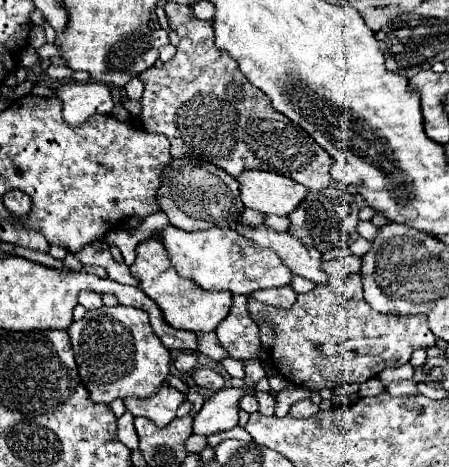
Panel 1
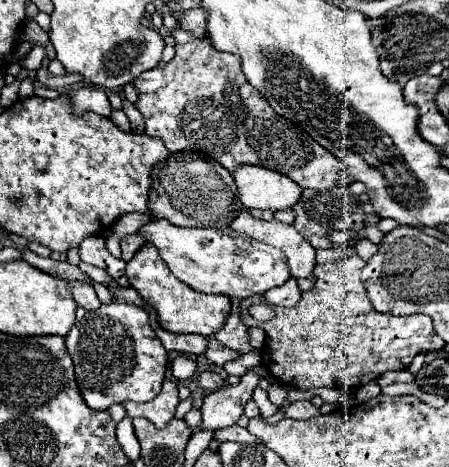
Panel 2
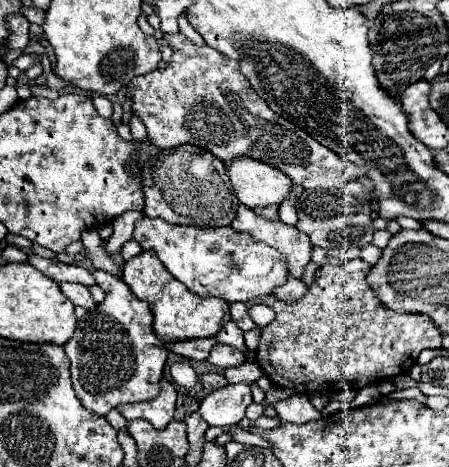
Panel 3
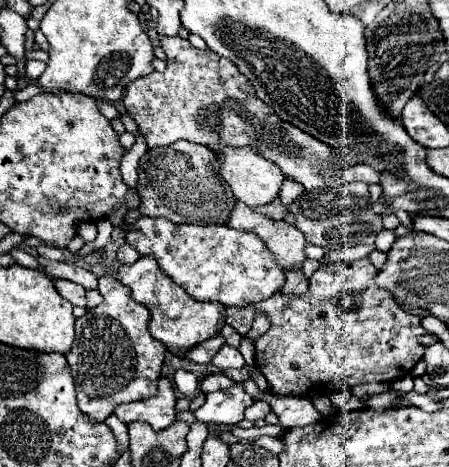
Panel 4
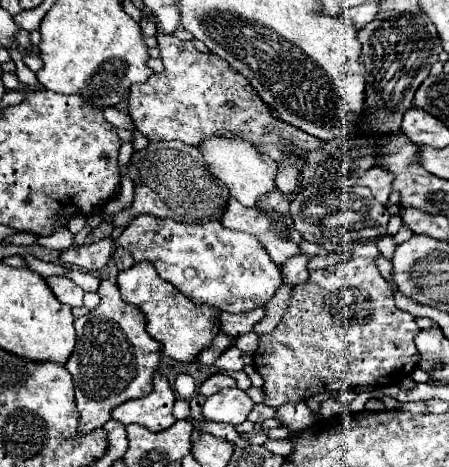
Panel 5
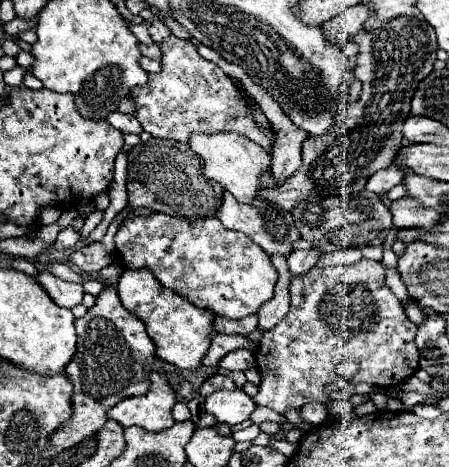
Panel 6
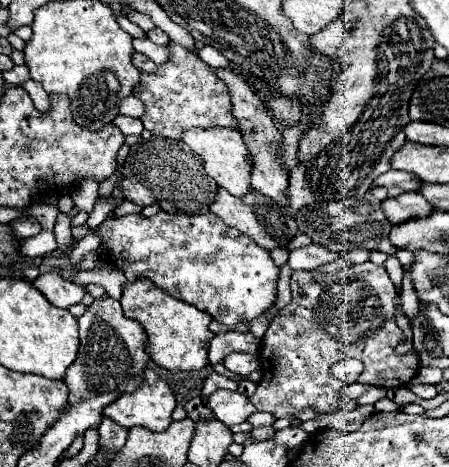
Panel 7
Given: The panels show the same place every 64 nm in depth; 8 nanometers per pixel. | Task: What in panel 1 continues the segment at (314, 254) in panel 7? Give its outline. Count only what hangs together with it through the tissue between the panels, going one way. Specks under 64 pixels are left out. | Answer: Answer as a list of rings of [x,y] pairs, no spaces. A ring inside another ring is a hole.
[[[280,286],[280,288],[270,288],[270,290],[260,290],[260,292],[254,292],[250,298],[258,300],[258,302],[264,302],[264,304],[272,304],[272,306],[278,306],[278,308],[290,308],[298,294],[292,290],[292,286]]]

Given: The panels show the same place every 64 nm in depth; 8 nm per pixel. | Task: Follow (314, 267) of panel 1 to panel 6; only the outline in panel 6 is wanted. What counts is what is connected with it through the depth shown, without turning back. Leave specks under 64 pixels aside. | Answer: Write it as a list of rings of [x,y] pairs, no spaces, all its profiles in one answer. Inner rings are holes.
[[[224,192],[222,196],[222,204],[216,212],[216,216],[222,220],[222,224],[228,228],[228,230],[238,230],[238,232],[244,232],[250,240],[254,240],[260,248],[264,248],[270,256],[272,254],[284,254],[288,256],[292,252],[292,242],[296,242],[300,238],[300,232],[294,224],[294,218],[288,210],[280,208],[280,206],[274,206],[266,200],[262,200],[260,196],[256,196],[252,202],[248,204],[242,204],[238,202],[230,192]]]

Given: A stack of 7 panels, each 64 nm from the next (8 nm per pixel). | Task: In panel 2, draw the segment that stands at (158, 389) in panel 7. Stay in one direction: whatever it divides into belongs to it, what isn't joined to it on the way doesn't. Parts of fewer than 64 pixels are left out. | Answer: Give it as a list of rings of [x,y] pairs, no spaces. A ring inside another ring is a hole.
[[[164,380],[162,392],[150,402],[142,402],[142,404],[124,402],[126,414],[130,418],[136,418],[136,416],[148,418],[156,428],[164,428],[174,418],[176,406],[178,406],[178,386],[172,380]]]

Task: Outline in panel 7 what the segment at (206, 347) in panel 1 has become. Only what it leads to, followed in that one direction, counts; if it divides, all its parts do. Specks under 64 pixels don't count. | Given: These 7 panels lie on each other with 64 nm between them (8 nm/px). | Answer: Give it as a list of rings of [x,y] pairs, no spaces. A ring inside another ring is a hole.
[[[234,352],[232,356],[228,356],[228,358],[224,360],[224,366],[226,366],[230,372],[246,378],[248,374],[260,370],[260,358],[258,358],[258,356],[252,356],[252,354],[242,354],[242,352],[236,354],[236,352]]]

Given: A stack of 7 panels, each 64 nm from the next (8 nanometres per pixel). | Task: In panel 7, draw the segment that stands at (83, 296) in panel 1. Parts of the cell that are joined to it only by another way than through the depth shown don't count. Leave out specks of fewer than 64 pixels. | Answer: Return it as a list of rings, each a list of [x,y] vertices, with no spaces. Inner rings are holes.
[[[46,272],[46,274],[40,274],[32,286],[44,294],[44,298],[56,306],[56,308],[70,308],[72,304],[78,304],[84,296],[84,290],[74,284],[74,282],[68,282],[64,280],[60,274],[56,272]]]

